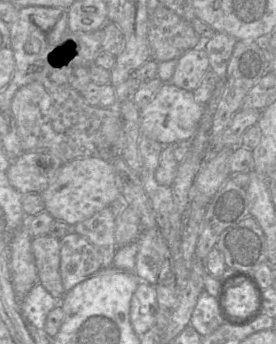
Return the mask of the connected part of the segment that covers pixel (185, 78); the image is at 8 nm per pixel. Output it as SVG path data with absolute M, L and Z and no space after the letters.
M199 46L190 49L178 58L171 83L187 91L194 91L209 69L209 58L204 48Z

